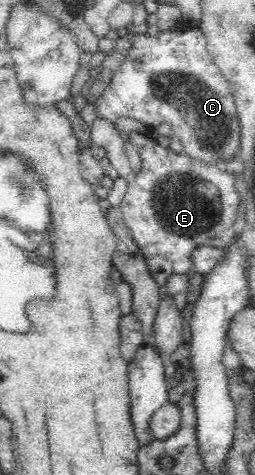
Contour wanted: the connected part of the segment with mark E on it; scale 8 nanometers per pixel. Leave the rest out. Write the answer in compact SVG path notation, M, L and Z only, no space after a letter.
M131 132L127 138L139 152L142 169L137 175L126 178L128 189L119 206L124 223L145 256L149 273L161 286L173 273L192 273L191 251L197 245L208 243L211 237L229 241L234 234L233 221L237 217L239 195L235 190L234 177L223 167L200 161L185 153L176 154L169 147L162 147L151 135Z

